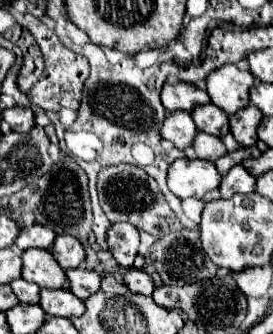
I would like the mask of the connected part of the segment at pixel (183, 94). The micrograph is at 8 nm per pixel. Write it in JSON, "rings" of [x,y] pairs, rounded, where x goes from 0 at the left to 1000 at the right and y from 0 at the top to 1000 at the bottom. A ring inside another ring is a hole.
{"rings":[[[604,249],[590,266],[590,308],[612,332],[700,332],[722,314],[751,314],[773,296],[758,290],[758,272],[700,254],[700,249]]]}

